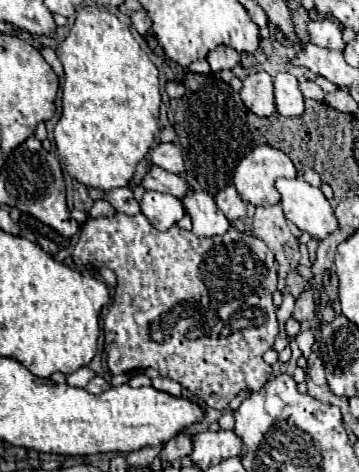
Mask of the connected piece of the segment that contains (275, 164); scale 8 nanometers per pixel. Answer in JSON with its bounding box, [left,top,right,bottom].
[233,146,295,206]

